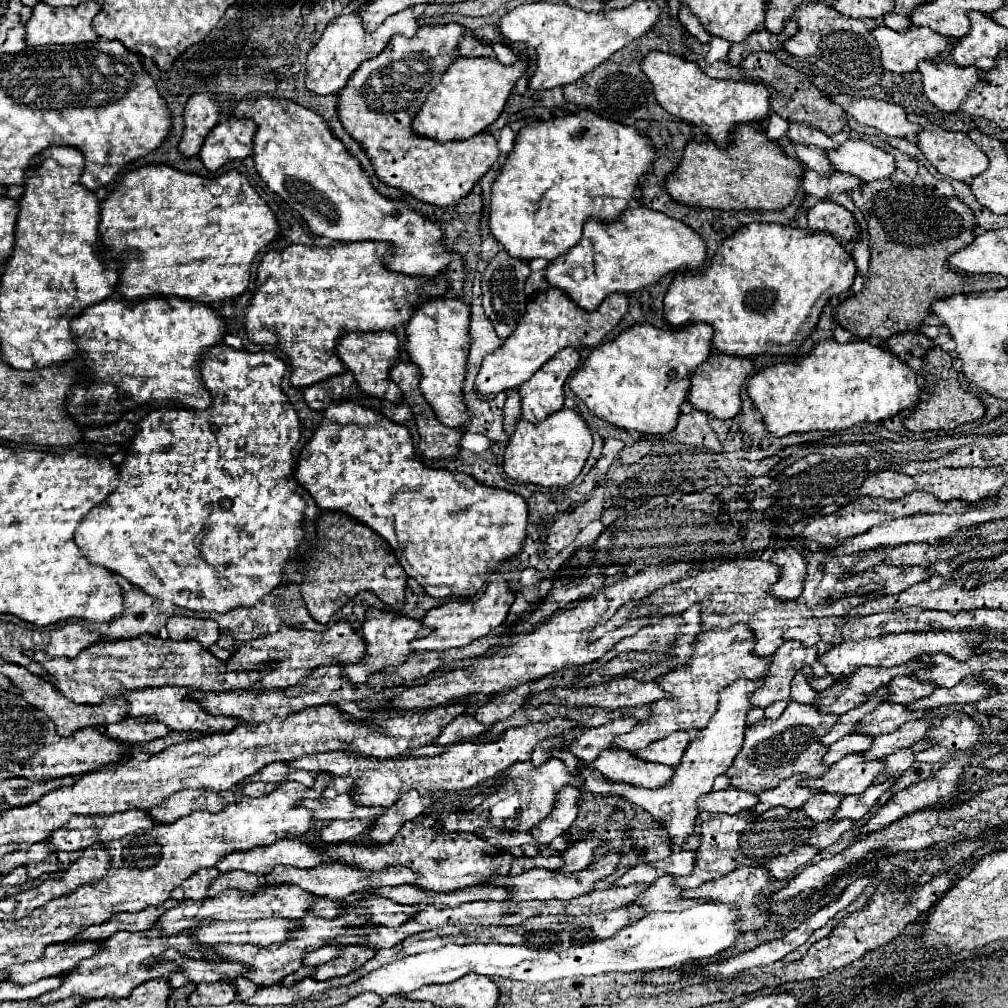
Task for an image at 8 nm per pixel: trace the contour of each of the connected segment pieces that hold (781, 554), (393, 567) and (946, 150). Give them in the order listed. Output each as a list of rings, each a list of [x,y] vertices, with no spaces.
[[[785,546],[785,550],[775,550],[771,562],[781,568],[779,580],[769,588],[769,596],[777,600],[795,600],[801,596],[803,580],[807,576],[807,564],[803,558],[805,546]]]
[[[321,512],[315,520],[317,542],[309,554],[309,562],[303,564],[301,596],[311,618],[319,624],[329,624],[331,616],[349,602],[355,594],[369,590],[381,602],[389,606],[403,606],[407,574],[397,562],[397,556],[387,546],[387,542],[375,534],[369,526],[351,520],[341,512]]]
[[[909,114],[907,118],[909,118],[911,122],[915,122],[915,124],[921,126],[921,130],[919,130],[919,134],[917,134],[917,146],[919,146],[919,150],[923,152],[923,156],[935,166],[935,170],[937,170],[939,174],[943,174],[943,176],[947,176],[947,178],[957,178],[957,180],[961,180],[961,182],[965,182],[965,184],[971,184],[973,176],[981,174],[981,172],[987,168],[987,164],[989,164],[987,156],[969,140],[967,134],[943,130],[943,128],[931,124],[925,116],[919,116],[919,114]]]

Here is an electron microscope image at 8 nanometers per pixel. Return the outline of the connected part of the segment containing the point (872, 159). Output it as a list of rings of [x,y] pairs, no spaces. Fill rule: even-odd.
[[[847,138],[839,148],[825,150],[825,156],[835,170],[849,172],[863,182],[885,180],[895,170],[895,160],[891,154],[861,138]]]

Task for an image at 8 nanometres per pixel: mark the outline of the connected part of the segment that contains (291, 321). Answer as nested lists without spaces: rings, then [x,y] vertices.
[[[351,242],[329,248],[293,244],[261,258],[257,292],[245,308],[243,326],[249,342],[279,346],[289,356],[293,388],[307,388],[343,372],[335,352],[341,334],[405,326],[419,300],[447,294],[443,278],[433,282],[389,272],[383,264],[385,252],[389,252],[385,242]]]

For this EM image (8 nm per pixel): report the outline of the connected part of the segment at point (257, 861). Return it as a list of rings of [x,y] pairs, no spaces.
[[[285,838],[269,846],[253,848],[247,852],[233,852],[217,862],[217,870],[219,872],[243,870],[253,874],[265,874],[269,872],[269,868],[275,868],[277,864],[287,864],[287,866],[307,870],[321,864],[321,860],[319,860],[319,852],[309,844]]]

